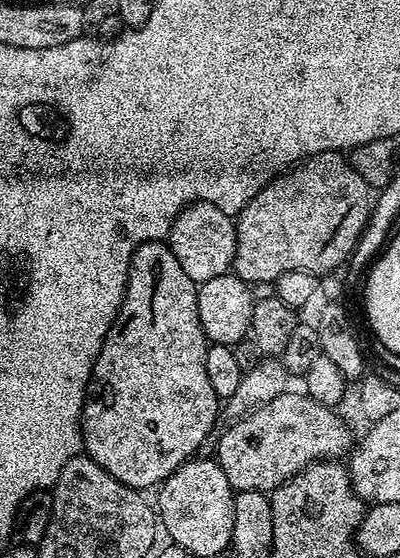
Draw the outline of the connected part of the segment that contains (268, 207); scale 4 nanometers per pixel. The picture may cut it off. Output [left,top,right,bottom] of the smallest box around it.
[232,151,371,284]

